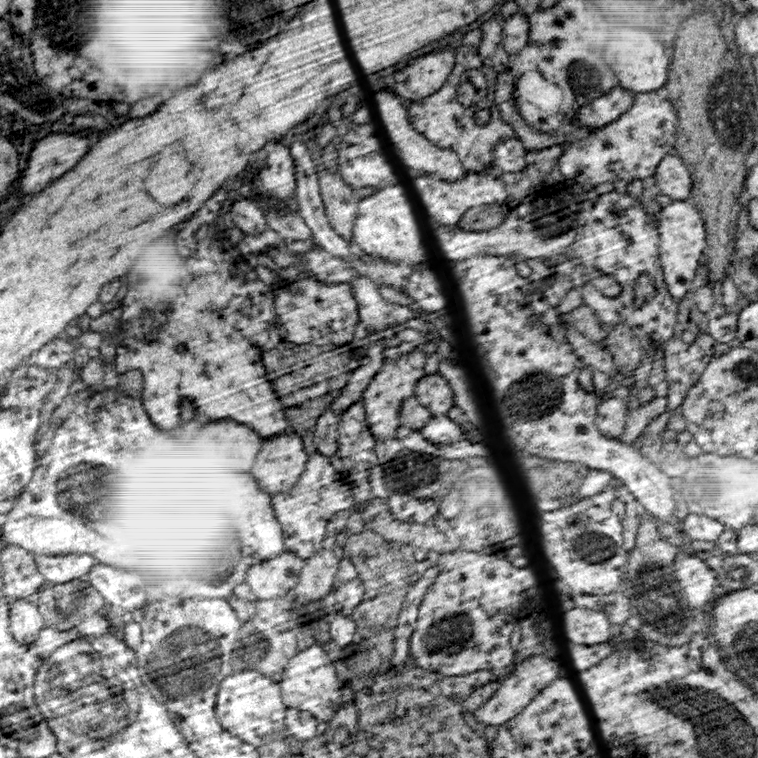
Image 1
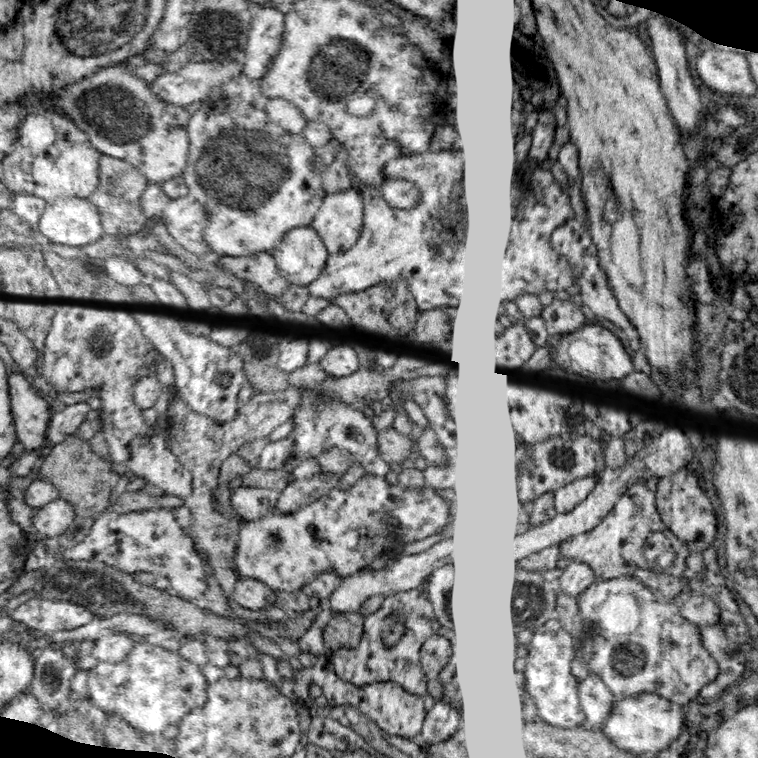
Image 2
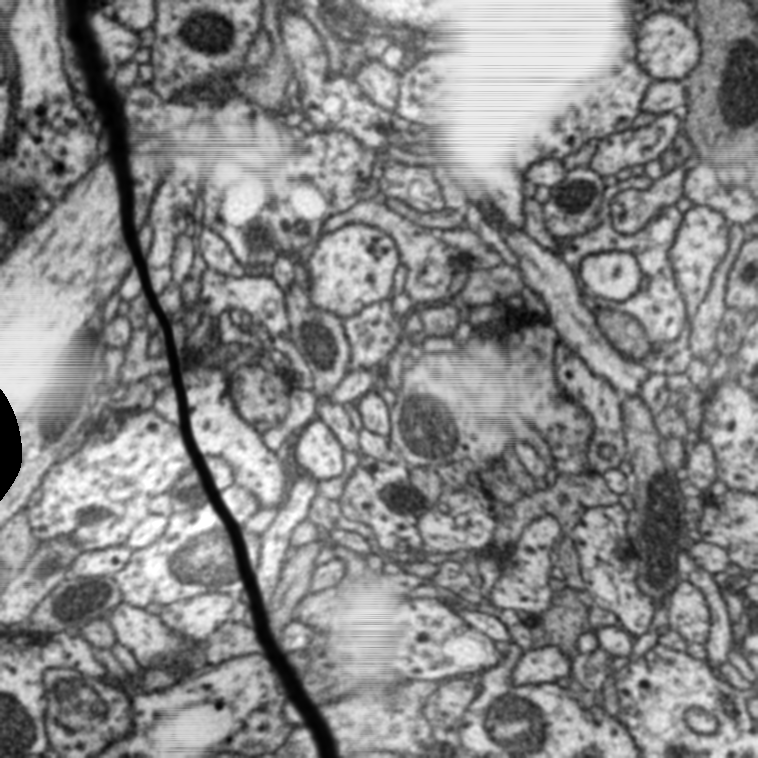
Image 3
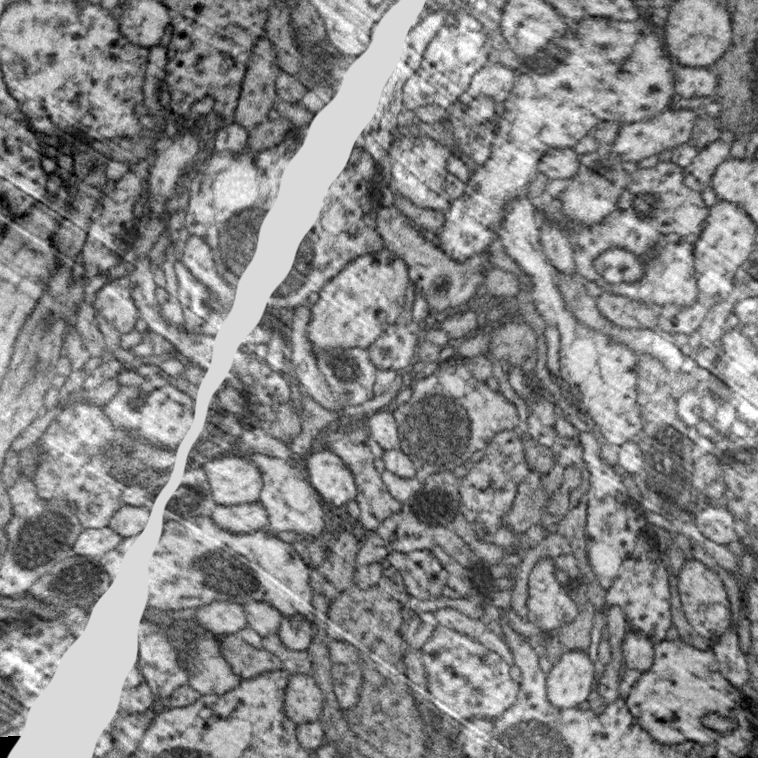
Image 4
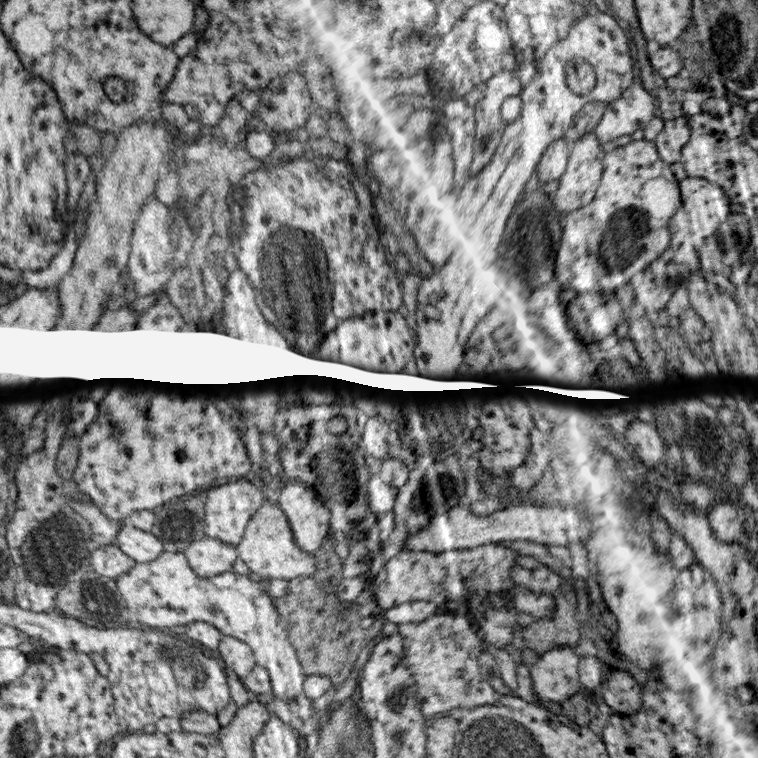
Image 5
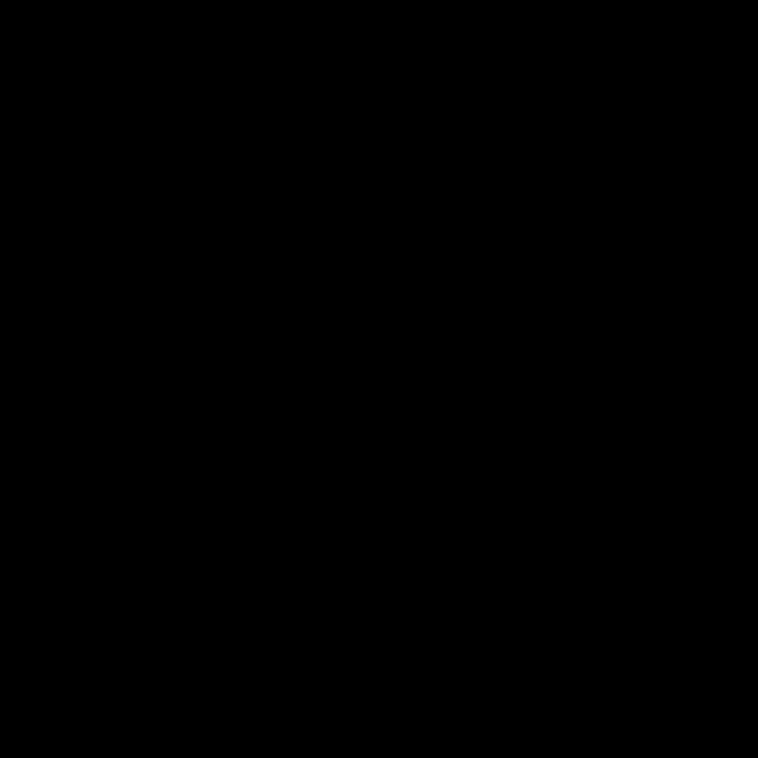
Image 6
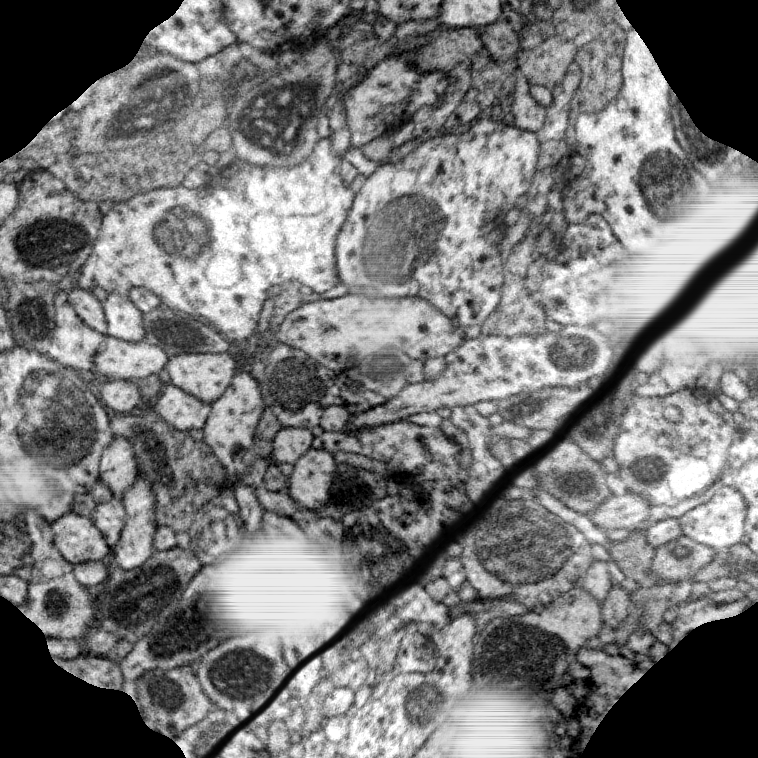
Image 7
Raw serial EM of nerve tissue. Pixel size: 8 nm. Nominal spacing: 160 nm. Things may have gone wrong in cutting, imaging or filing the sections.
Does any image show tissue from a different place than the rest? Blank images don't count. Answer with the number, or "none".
none

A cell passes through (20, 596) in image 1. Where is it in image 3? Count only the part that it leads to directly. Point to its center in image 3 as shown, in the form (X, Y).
(15, 543)

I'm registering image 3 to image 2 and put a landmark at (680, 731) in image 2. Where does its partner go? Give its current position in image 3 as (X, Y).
(661, 21)

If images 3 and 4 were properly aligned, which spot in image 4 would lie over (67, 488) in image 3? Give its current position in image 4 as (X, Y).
(39, 471)

